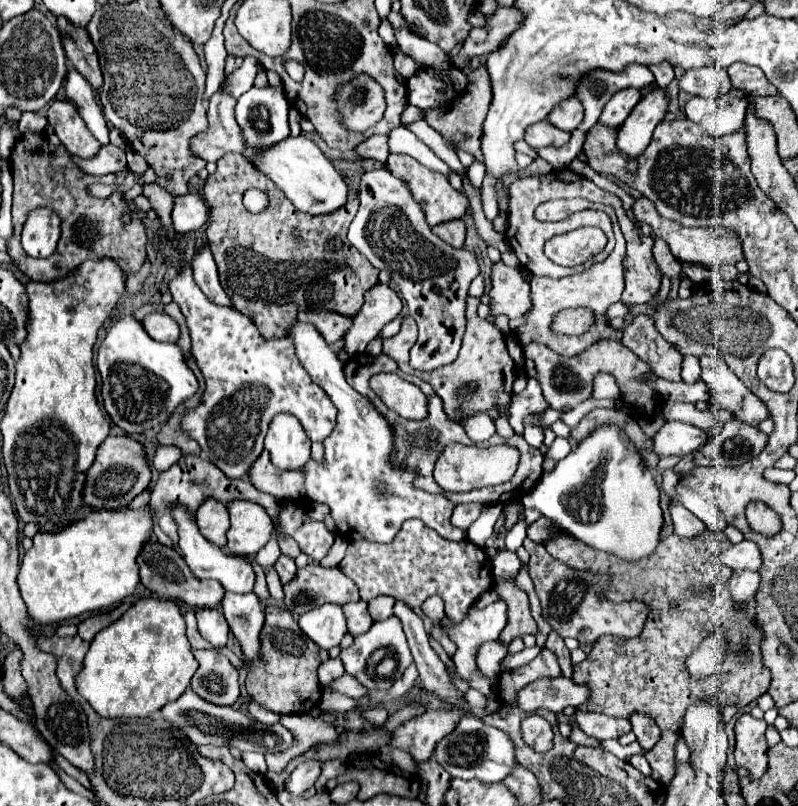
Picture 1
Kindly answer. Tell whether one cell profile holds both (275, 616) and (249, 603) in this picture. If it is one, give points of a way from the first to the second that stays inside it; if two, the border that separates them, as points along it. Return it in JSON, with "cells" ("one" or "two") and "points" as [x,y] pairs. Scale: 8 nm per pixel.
{"cells":"two","points":[[250,665],[254,664],[255,662],[259,662],[259,660],[263,660],[261,654],[262,644],[260,641],[260,637],[265,623],[265,607]]}

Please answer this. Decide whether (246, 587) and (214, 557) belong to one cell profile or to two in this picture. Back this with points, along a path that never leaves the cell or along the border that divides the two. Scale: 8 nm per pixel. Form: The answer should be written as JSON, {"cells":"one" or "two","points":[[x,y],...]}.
{"cells":"one","points":[[229,573]]}

